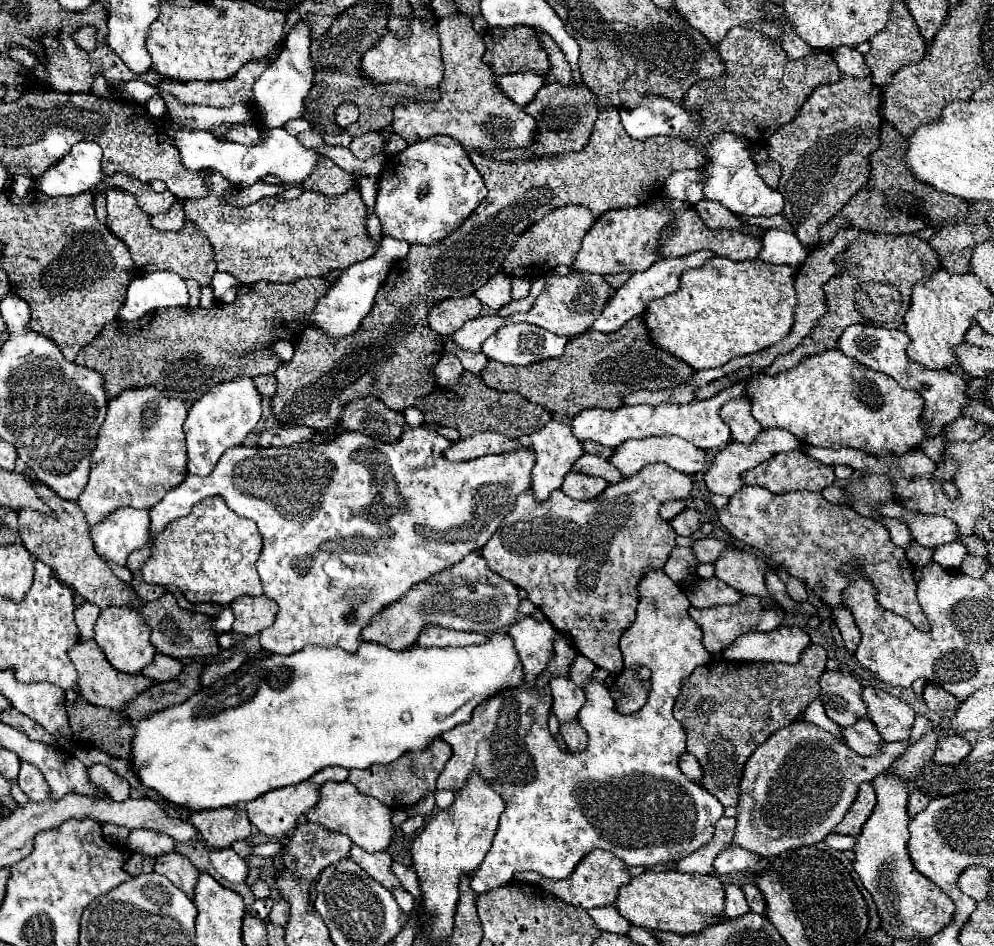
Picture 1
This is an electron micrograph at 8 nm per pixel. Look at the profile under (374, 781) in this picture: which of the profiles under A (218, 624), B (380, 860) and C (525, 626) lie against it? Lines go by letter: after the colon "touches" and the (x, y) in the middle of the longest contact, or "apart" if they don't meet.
A: apart
B: apart
C: touches (447, 761)

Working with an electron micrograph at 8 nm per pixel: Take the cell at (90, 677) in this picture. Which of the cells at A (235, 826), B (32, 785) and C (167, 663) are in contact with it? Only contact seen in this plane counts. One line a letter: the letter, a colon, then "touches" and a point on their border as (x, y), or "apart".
A: apart
B: apart
C: touches (148, 677)

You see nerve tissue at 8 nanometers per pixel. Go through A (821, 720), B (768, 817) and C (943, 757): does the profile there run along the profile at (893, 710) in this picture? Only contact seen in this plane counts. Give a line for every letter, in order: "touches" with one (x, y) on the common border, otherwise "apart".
A: apart
B: touches (903, 739)
C: apart

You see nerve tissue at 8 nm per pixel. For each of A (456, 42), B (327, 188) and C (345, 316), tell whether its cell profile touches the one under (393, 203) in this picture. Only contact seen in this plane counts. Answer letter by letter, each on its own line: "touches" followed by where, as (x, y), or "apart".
A: touches (443, 134)
B: apart
C: touches (397, 239)

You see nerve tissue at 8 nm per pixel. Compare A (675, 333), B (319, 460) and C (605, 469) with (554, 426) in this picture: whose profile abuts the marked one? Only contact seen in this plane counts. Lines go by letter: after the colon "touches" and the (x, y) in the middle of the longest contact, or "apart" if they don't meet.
A: apart
B: touches (532, 465)
C: touches (575, 461)

